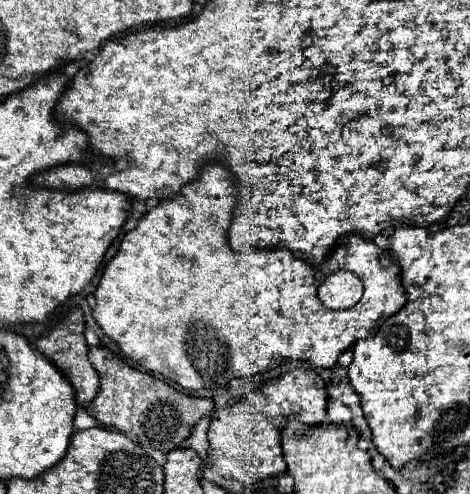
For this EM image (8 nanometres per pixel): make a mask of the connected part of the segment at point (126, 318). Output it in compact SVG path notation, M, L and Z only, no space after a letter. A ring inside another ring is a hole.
M206 164L196 180L182 186L180 194L174 198L162 200L156 208L144 214L138 226L122 238L120 248L104 268L94 294L96 308L92 314L104 334L120 346L124 356L132 358L144 370L158 372L164 378L168 374L168 380L180 386L184 384L188 390L222 388L232 378L248 378L266 372L276 356L332 368L344 350L356 340L372 336L388 316L396 314L406 304L406 292L400 282L400 264L392 260L392 268L382 268L380 256L384 250L372 240L356 234L340 238L328 258L318 266L302 262L286 248L234 252L228 246L226 232L238 196L230 170L222 164ZM336 270L354 272L366 288L362 300L354 308L330 310L316 294L324 276ZM166 338L176 338L172 344L172 366L166 364Z

